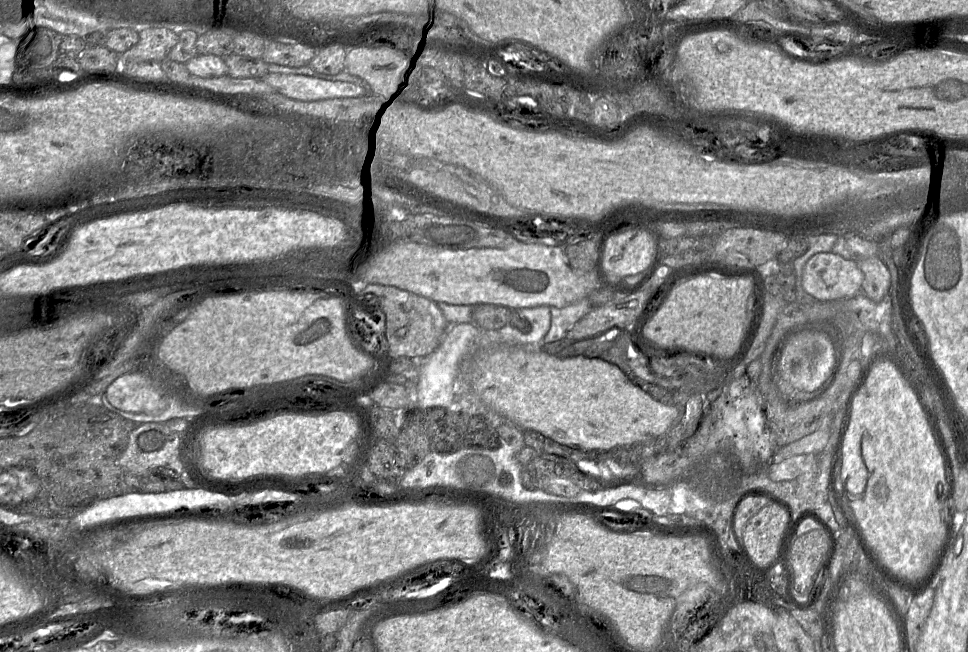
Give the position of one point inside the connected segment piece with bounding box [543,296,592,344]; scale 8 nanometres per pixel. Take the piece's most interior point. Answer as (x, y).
(563, 319)

